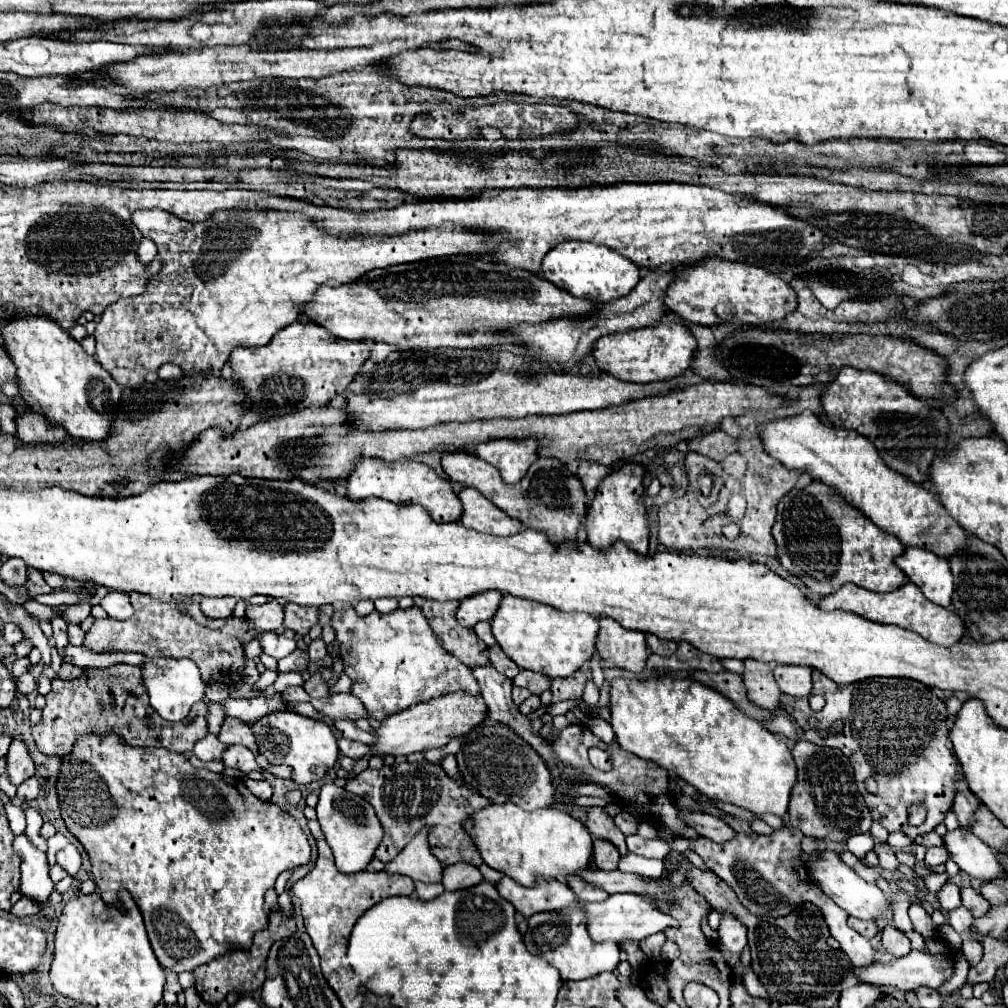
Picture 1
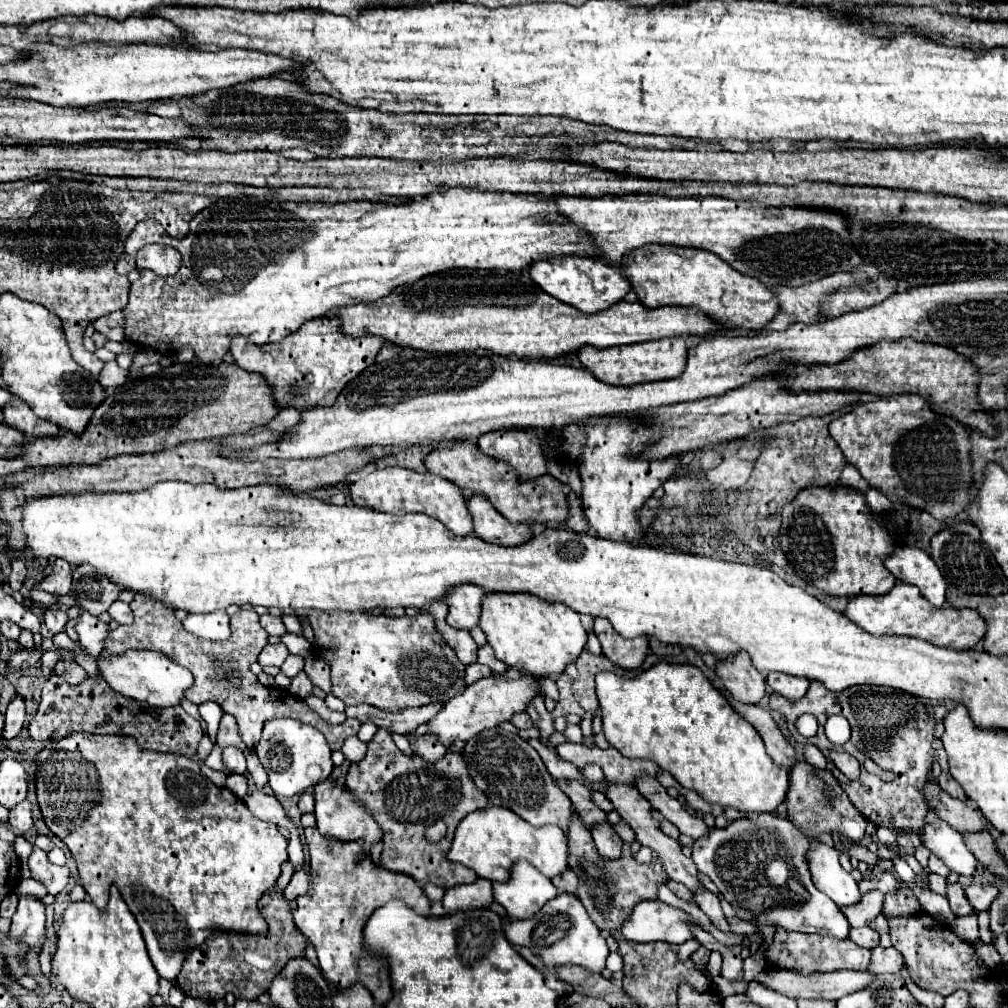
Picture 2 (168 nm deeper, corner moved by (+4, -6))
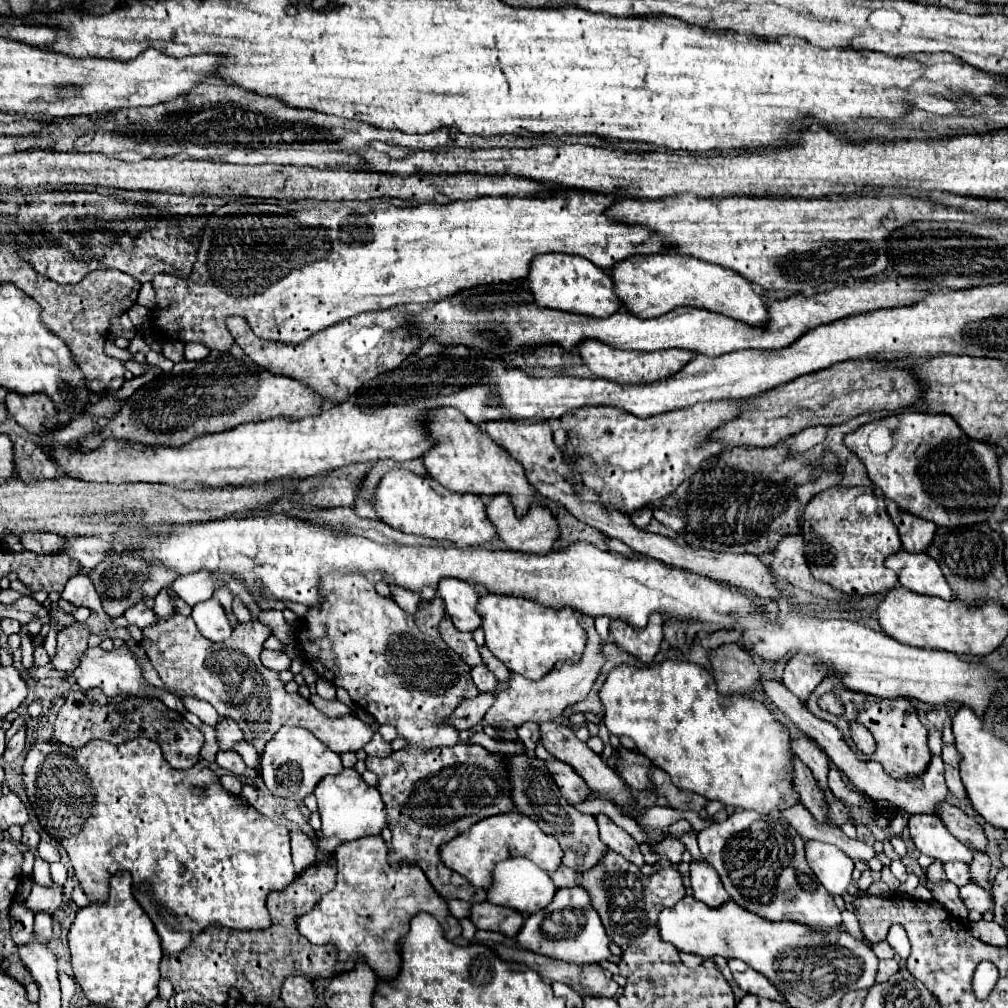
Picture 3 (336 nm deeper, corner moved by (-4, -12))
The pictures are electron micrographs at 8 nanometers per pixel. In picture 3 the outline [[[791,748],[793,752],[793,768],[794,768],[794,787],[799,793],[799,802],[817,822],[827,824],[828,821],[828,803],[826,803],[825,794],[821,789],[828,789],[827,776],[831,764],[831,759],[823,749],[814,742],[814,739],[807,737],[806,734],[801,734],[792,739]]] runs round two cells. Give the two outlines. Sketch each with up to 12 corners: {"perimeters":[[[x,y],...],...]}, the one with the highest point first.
{"perimeters":[[[806,734],[792,739],[793,756],[828,789],[828,754]],[[793,758],[799,802],[827,824],[828,803],[812,771]]]}

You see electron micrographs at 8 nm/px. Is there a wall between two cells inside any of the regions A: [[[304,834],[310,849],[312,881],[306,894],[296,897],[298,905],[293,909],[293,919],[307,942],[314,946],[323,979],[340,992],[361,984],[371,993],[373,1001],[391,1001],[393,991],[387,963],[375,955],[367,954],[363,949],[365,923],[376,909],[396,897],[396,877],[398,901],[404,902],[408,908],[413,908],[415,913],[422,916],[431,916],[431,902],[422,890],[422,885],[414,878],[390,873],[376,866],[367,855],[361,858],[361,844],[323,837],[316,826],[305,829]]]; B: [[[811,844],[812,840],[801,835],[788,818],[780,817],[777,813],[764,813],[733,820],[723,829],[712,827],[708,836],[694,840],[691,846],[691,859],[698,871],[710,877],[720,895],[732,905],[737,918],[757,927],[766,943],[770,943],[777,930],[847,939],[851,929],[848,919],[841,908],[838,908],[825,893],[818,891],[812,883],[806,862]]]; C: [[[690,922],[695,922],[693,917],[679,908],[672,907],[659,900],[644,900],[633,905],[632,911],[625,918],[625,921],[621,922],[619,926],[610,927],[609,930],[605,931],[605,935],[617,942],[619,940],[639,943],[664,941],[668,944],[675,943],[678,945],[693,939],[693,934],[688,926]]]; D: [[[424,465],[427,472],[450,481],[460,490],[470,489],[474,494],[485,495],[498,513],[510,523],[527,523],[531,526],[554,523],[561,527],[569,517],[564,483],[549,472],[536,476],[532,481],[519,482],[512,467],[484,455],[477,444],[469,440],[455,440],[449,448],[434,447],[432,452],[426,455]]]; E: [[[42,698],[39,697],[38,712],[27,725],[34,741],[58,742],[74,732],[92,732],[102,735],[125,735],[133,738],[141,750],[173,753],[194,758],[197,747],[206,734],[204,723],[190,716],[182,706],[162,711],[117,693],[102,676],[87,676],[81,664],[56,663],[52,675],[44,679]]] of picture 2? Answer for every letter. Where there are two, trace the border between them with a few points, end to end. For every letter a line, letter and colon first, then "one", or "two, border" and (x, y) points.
A: one
B: one
C: one
D: one
E: two, border (53, 673), (58, 674), (74, 685), (84, 680), (87, 676)

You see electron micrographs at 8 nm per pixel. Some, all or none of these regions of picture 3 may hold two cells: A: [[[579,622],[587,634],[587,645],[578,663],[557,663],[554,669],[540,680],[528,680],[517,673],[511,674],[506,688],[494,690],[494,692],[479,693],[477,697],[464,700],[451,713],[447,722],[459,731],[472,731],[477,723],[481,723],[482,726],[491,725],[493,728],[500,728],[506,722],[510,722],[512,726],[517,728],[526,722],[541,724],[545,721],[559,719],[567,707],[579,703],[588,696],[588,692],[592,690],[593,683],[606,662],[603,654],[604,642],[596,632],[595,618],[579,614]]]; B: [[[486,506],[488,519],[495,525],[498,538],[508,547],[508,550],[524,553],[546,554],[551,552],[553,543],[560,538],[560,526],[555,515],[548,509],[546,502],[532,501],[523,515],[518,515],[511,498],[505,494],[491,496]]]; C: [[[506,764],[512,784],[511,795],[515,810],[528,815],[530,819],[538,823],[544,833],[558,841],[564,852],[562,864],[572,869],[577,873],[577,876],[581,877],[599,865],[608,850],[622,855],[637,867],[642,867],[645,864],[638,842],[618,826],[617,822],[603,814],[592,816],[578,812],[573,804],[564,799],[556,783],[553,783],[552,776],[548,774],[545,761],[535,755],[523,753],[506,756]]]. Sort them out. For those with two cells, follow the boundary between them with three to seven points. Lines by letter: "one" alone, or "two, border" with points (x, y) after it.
A: two, border (493, 692), (494, 702), (482, 717), (481, 722)
B: one
C: two, border (595, 816), (599, 838), (608, 849)

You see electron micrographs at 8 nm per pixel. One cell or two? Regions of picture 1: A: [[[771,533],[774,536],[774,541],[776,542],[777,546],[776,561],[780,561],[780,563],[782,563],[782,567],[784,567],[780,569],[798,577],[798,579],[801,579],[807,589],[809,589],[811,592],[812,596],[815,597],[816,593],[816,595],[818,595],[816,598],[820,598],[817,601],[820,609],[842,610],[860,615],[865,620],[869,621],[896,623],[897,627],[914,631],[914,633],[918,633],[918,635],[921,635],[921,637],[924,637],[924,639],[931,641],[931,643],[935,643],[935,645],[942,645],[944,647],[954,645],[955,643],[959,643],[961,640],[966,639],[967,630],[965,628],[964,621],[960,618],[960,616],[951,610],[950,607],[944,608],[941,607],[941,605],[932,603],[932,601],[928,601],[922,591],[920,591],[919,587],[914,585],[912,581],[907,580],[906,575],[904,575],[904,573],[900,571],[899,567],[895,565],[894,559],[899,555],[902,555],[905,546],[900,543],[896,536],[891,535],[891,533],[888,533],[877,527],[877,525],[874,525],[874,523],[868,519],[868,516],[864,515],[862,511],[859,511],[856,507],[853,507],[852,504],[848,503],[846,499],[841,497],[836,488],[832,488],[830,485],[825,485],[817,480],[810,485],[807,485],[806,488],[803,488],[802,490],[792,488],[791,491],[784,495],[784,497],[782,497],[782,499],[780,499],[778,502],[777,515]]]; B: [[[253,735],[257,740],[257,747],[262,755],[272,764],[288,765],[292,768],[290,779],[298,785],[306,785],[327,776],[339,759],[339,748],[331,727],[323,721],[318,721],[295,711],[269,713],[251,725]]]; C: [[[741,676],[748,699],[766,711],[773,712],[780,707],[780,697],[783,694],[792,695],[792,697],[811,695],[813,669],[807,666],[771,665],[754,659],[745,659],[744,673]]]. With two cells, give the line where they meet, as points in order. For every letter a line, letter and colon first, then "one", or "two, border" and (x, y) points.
A: two, border (907, 581), (887, 592), (869, 590), (852, 582), (847, 582), (830, 594), (820, 598)
B: one
C: two, border (772, 665), (775, 682), (783, 693)

